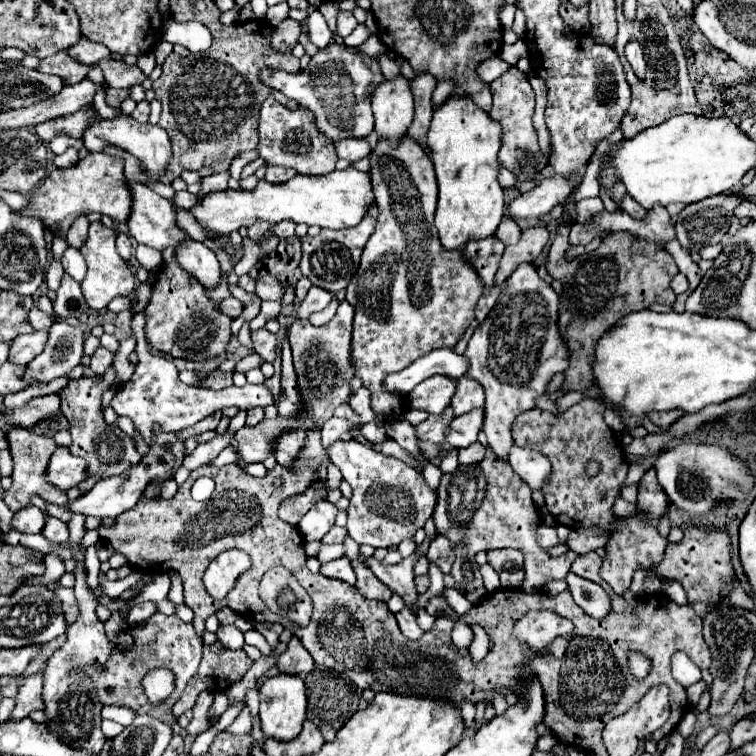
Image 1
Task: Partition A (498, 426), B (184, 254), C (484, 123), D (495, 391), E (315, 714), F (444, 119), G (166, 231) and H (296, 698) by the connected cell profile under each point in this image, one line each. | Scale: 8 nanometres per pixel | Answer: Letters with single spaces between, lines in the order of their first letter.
A D
B
C F
E
G
H

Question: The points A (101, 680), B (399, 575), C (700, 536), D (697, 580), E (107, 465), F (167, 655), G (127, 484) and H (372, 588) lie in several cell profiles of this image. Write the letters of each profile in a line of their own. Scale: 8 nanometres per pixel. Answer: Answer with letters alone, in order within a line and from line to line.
A F
B
C D
E
G
H

